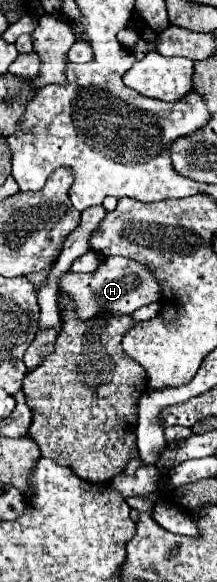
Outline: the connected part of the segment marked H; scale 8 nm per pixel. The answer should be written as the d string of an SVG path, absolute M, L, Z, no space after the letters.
M112 256L106 258L96 272L90 274L72 274L66 272L60 278L60 290L66 294L72 294L78 316L82 320L88 320L96 316L98 312L114 312L114 314L132 314L140 306L158 302L162 298L162 286L160 280L154 276L150 266L140 264L132 258L120 258Z

